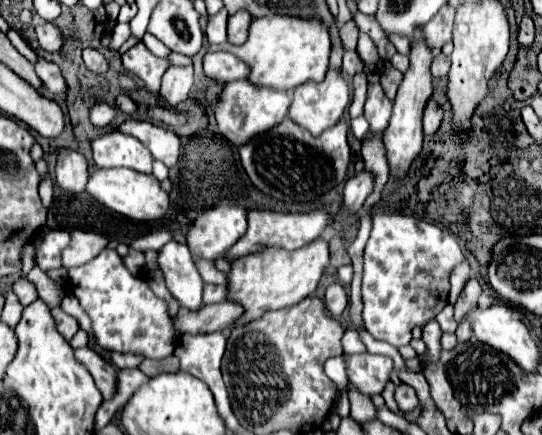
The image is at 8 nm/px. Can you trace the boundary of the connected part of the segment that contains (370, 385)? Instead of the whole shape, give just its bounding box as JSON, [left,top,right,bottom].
[345,352,393,396]

